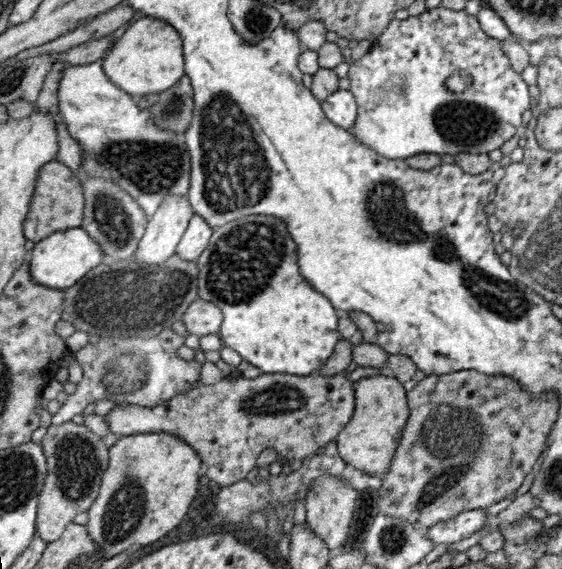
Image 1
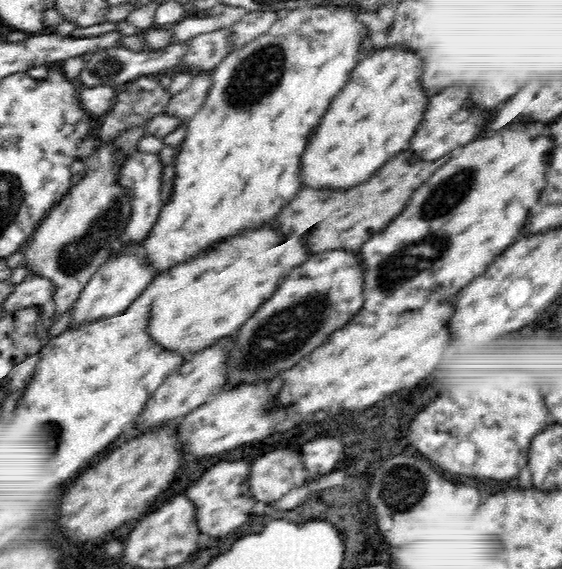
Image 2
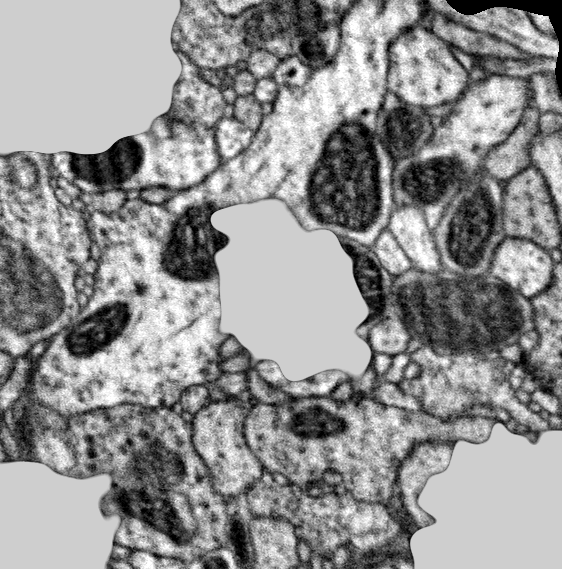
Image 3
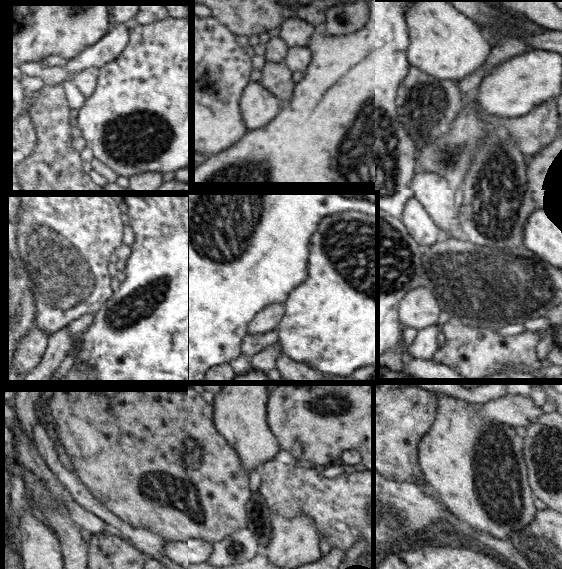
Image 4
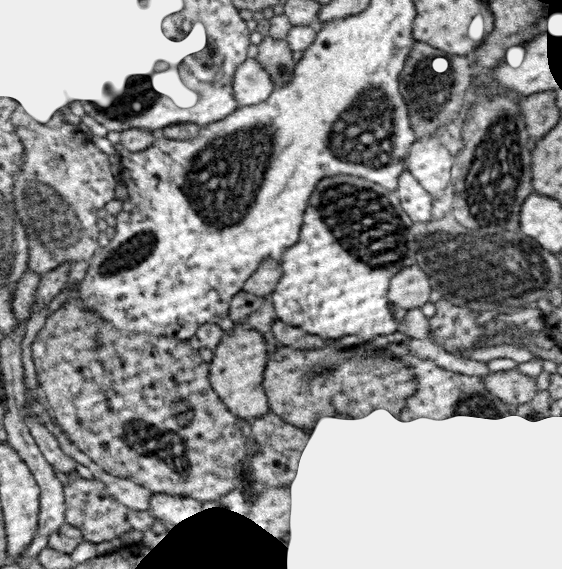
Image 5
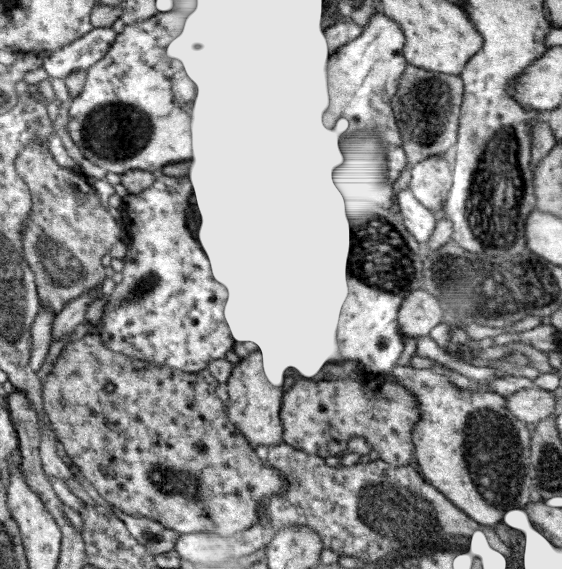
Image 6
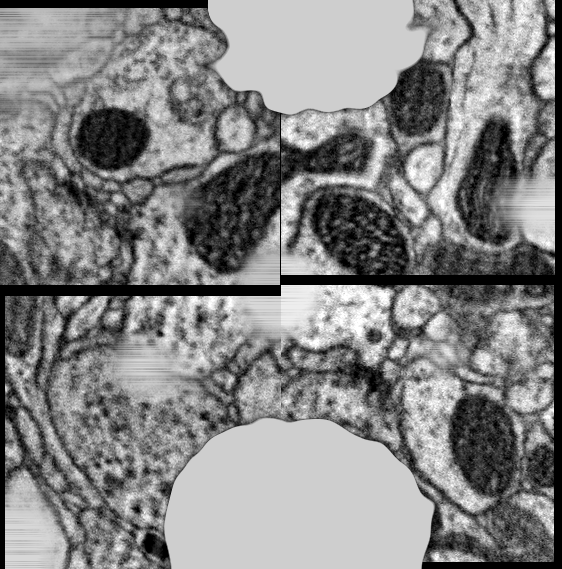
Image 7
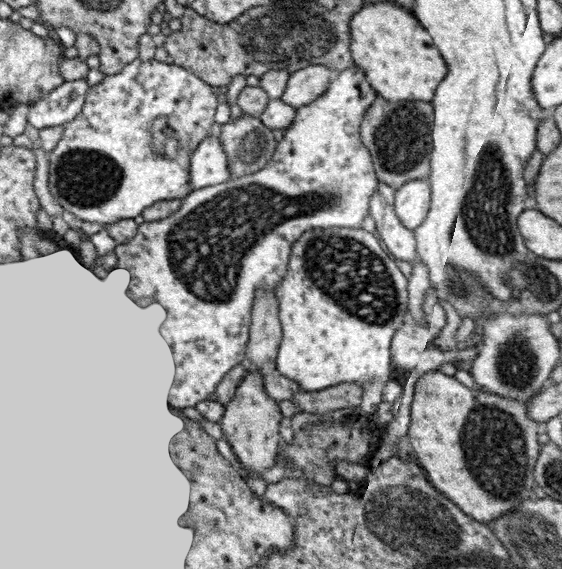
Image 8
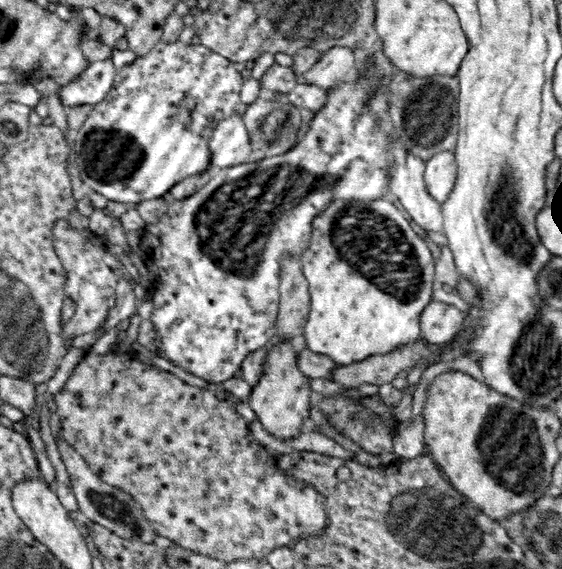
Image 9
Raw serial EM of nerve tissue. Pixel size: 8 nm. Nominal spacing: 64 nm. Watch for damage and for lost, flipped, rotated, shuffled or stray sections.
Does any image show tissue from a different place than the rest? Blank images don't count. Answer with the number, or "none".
2

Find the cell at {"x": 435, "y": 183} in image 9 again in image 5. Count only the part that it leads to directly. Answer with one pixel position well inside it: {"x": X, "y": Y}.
{"x": 429, "y": 161}

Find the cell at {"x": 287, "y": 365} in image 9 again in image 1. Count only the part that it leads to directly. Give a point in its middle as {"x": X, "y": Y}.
{"x": 367, "y": 443}

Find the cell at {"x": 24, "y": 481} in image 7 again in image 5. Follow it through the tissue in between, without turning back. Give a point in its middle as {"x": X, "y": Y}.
{"x": 19, "y": 494}

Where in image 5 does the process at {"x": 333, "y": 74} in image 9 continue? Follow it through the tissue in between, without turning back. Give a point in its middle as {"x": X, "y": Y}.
{"x": 353, "y": 2}

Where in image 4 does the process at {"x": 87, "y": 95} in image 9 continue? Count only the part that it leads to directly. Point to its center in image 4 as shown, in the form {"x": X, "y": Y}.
{"x": 106, "y": 51}

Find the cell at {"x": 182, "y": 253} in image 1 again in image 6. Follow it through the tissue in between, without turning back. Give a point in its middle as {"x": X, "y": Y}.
{"x": 421, "y": 223}

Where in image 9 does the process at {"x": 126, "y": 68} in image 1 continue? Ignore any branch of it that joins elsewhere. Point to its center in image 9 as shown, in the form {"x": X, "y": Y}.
{"x": 421, "y": 34}

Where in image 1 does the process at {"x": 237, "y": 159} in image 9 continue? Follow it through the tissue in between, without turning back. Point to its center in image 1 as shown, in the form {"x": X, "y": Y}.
{"x": 339, "y": 108}

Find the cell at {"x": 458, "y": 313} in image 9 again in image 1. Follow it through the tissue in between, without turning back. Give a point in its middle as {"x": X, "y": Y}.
{"x": 201, "y": 318}

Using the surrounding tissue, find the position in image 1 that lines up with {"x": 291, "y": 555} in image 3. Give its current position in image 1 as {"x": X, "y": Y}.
{"x": 312, "y": 530}

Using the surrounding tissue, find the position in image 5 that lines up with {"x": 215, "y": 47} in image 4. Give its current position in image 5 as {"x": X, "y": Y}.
{"x": 216, "y": 20}

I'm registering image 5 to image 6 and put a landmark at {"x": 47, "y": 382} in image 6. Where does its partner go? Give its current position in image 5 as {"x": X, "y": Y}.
{"x": 37, "y": 337}

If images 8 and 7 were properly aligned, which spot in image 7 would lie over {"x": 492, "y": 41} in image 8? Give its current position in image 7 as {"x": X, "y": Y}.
{"x": 513, "y": 4}

